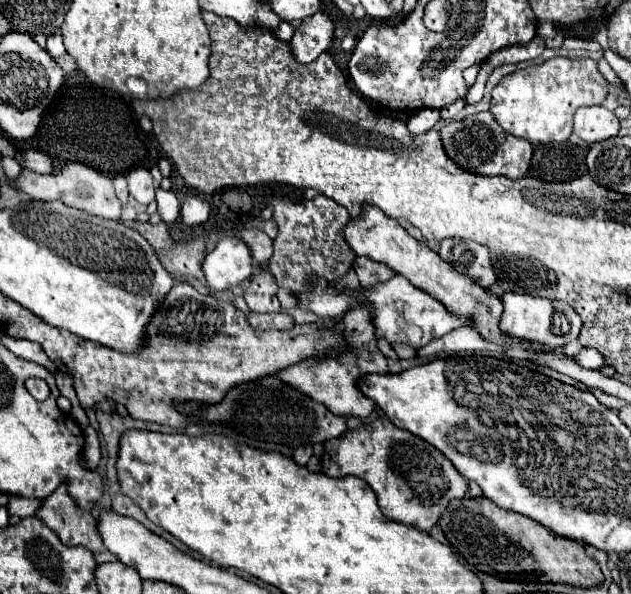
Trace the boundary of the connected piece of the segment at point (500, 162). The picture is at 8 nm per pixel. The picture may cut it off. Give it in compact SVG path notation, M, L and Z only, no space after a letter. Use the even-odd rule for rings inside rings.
M490 111L468 115L464 119L452 121L446 127L440 129L442 145L446 155L456 161L458 167L464 171L472 171L476 175L504 175L508 179L520 179L526 175L530 167L530 157L532 157L532 145L524 139L516 139L508 135L492 117Z

